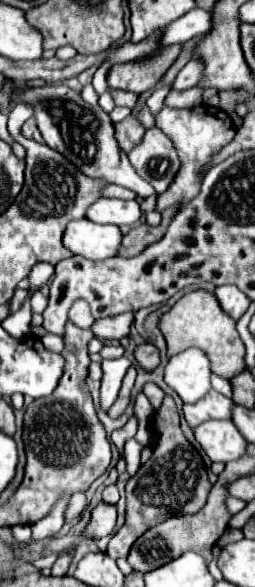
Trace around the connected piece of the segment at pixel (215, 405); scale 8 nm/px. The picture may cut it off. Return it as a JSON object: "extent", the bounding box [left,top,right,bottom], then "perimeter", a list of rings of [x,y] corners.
{"extent":[183,389,233,427],"perimeter":[[[211,389],[197,403],[183,405],[183,415],[189,427],[197,427],[197,423],[203,423],[209,419],[229,419],[231,407],[233,407],[233,401],[229,397]]]}

